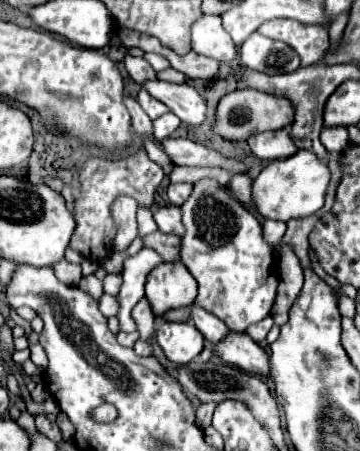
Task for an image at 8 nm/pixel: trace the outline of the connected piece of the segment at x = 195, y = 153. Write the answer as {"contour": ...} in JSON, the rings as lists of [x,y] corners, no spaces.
{"contour":[[[167,137],[161,141],[161,149],[167,153],[173,165],[195,165],[195,167],[223,167],[231,173],[245,171],[245,165],[219,155],[217,151],[195,143],[191,139]]]}

